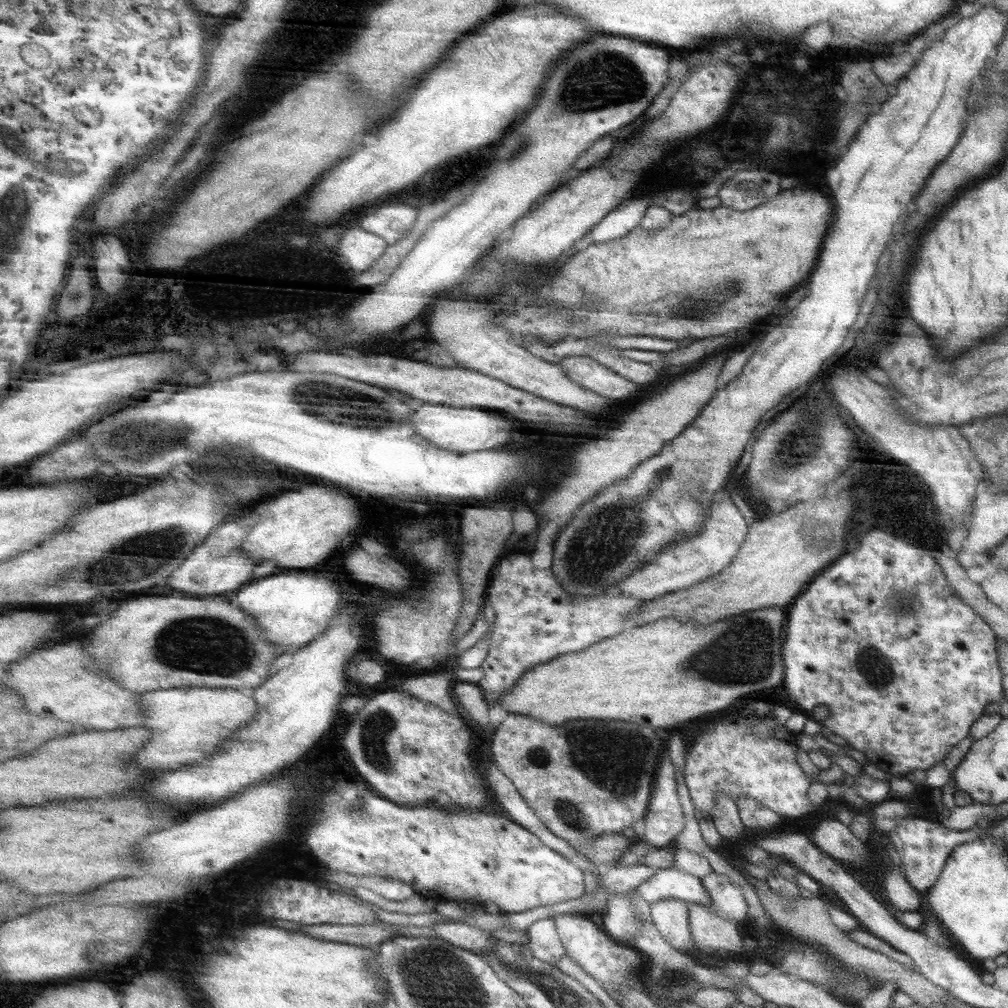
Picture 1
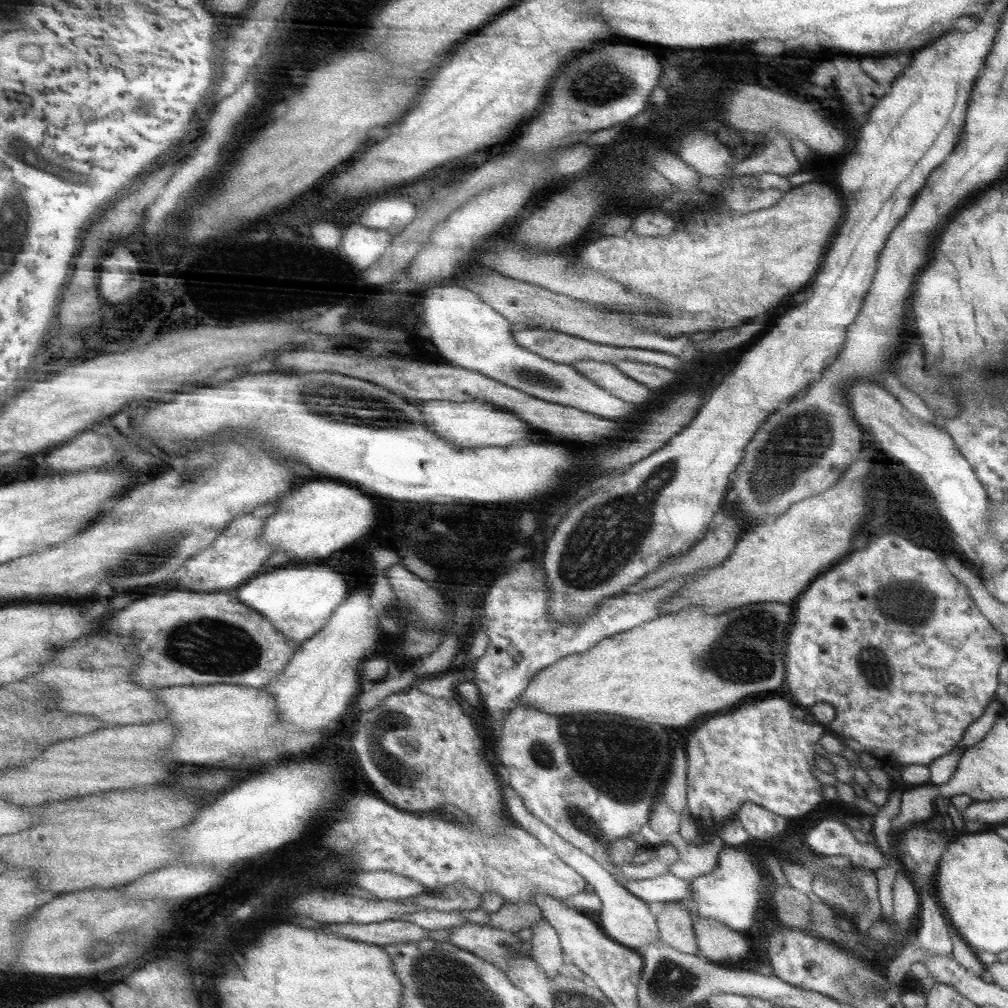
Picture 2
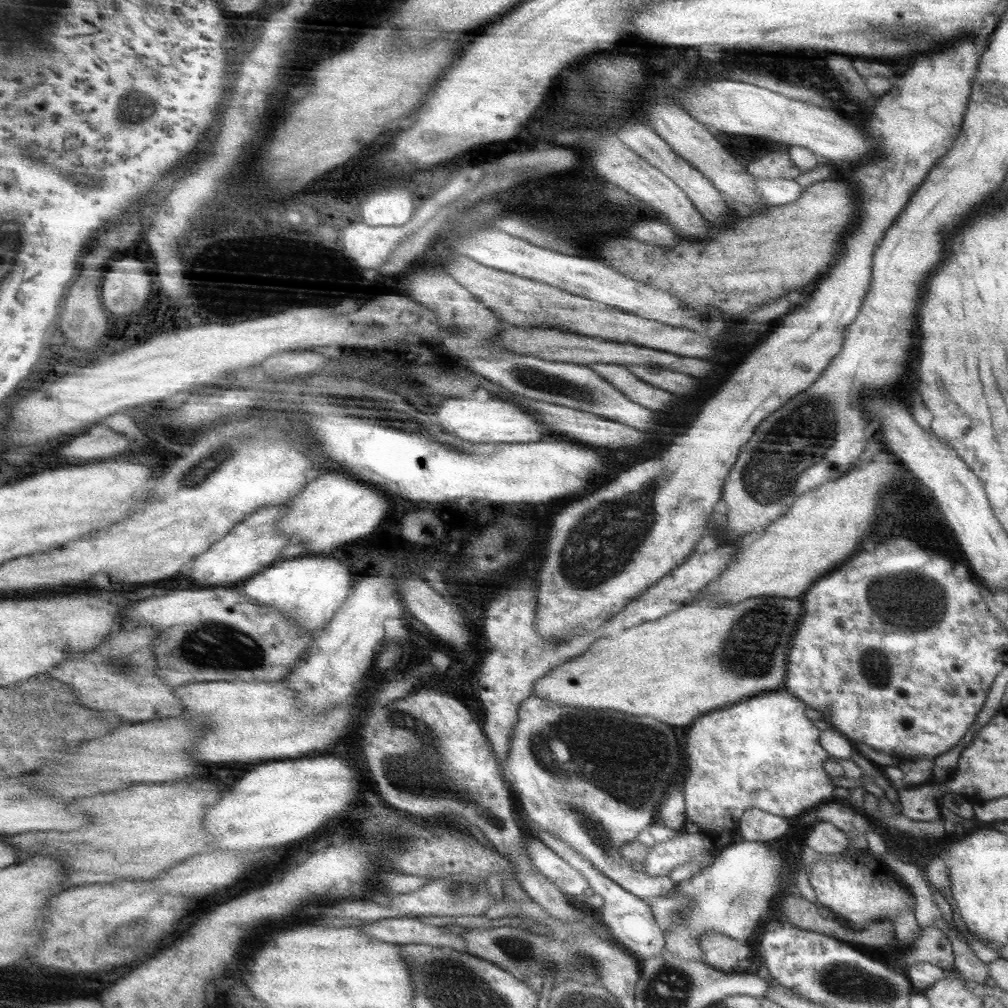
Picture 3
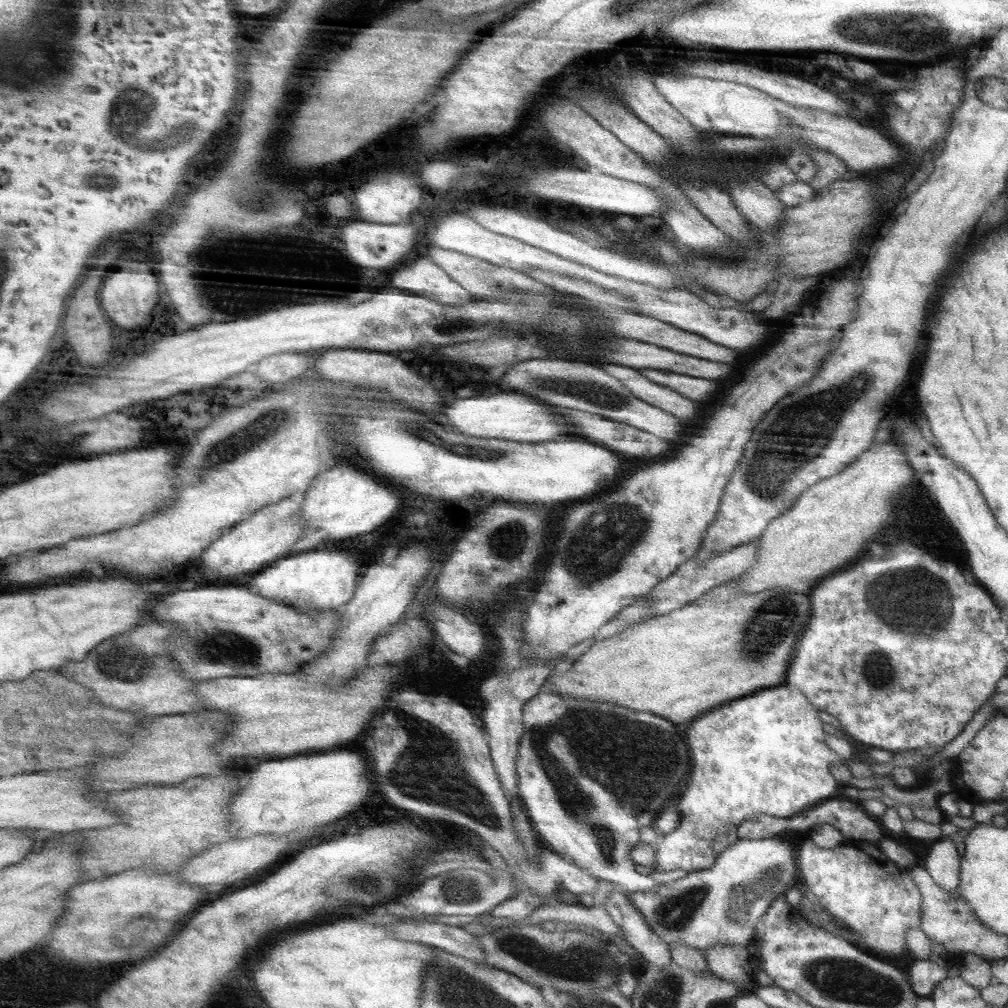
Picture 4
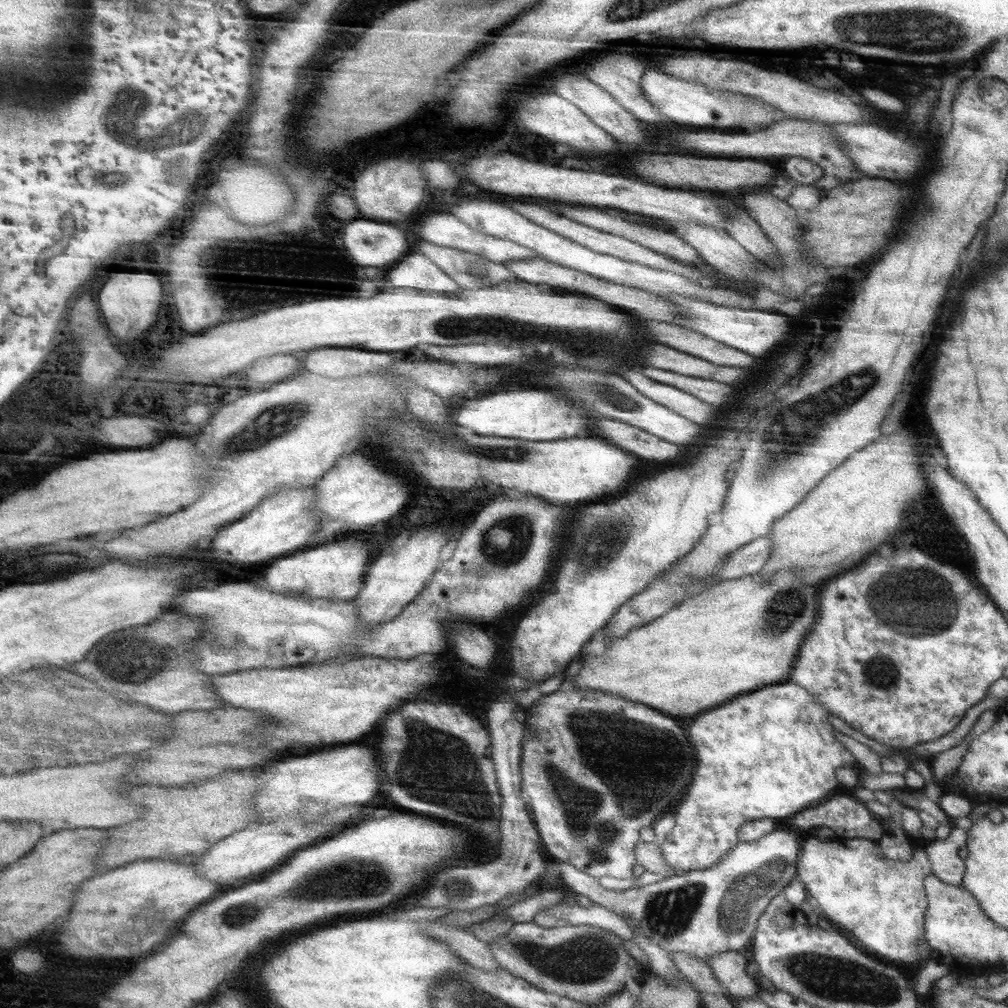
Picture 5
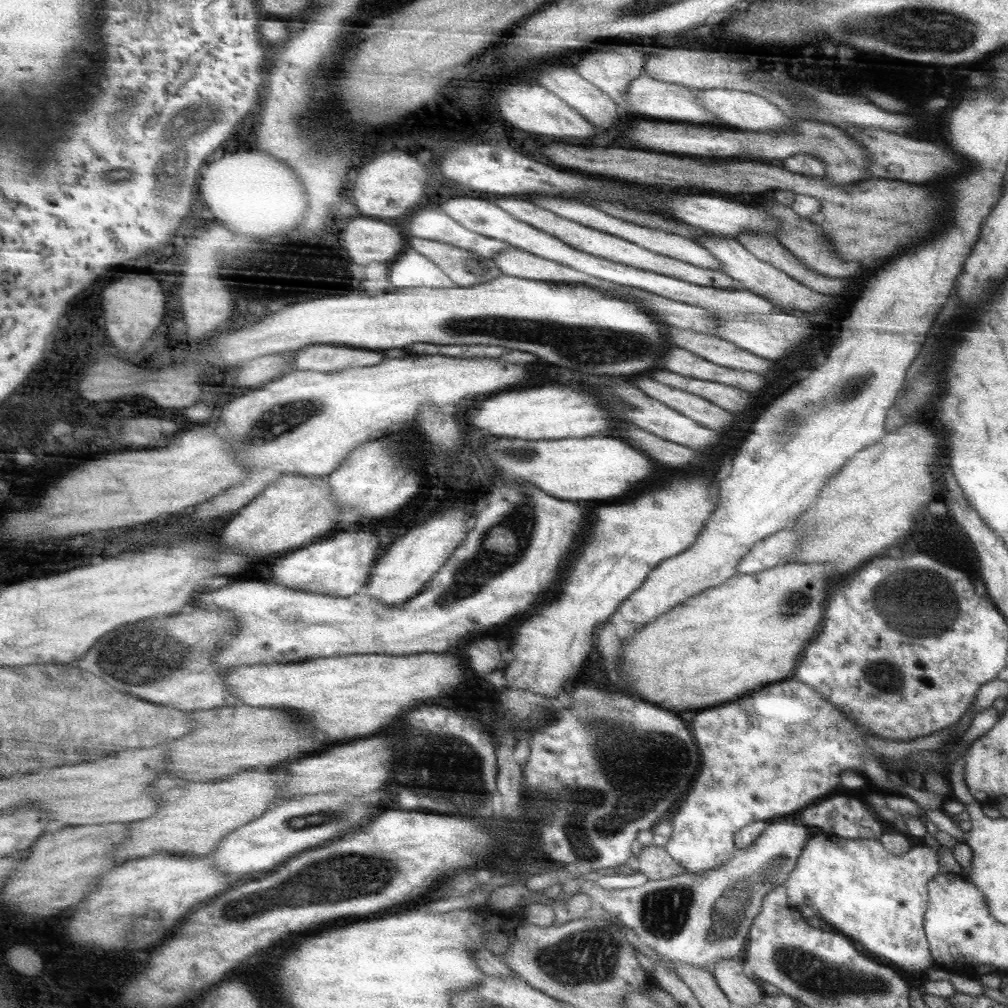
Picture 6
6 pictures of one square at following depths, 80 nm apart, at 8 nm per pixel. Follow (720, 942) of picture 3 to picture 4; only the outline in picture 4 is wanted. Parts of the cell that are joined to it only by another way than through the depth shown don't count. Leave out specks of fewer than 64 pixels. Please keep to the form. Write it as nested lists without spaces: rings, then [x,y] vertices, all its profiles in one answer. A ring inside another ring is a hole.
[[[715,945],[705,948],[704,958],[711,975],[727,983],[737,985],[741,994],[747,994],[747,989],[754,983],[747,969],[750,960],[745,946]]]

